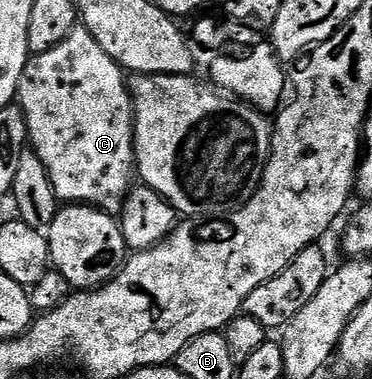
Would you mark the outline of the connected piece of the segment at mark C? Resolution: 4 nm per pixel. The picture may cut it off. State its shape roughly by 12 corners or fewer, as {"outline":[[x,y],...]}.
{"outline":[[89,29],[17,88],[58,202],[120,214],[133,100]]}

